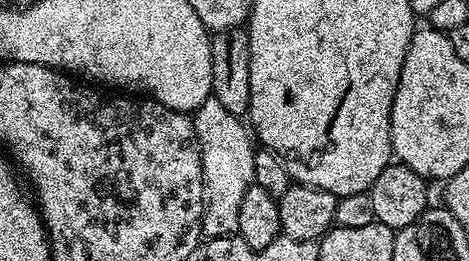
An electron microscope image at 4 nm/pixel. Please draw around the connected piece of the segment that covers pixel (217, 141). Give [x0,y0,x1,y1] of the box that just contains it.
[192,95,256,240]

